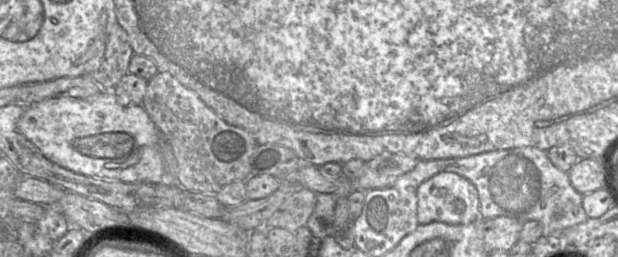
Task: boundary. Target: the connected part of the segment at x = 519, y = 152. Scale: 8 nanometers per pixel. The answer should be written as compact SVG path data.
M517 147L495 150L459 158L442 158L420 160L427 161L428 168L446 170L456 173L469 180L477 189L479 198L480 219L487 220L499 216L510 216L521 223L537 221L544 228L545 234L562 234L574 225L588 219L582 206L583 195L572 186L568 173L564 172L550 161L547 151L536 147Z

